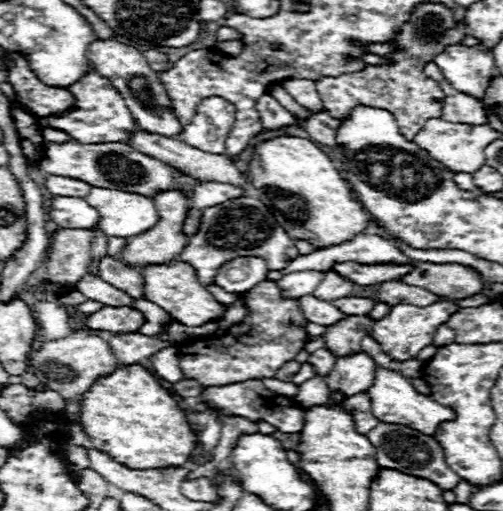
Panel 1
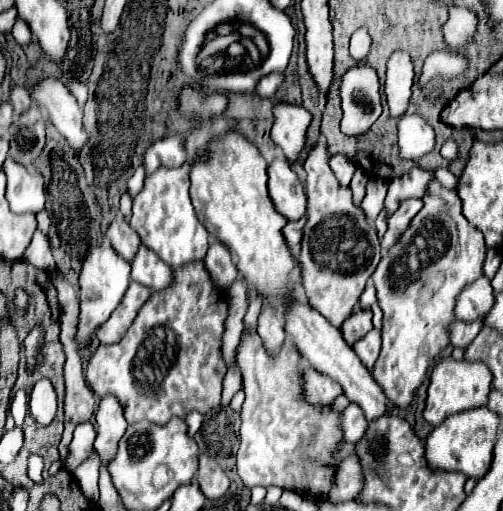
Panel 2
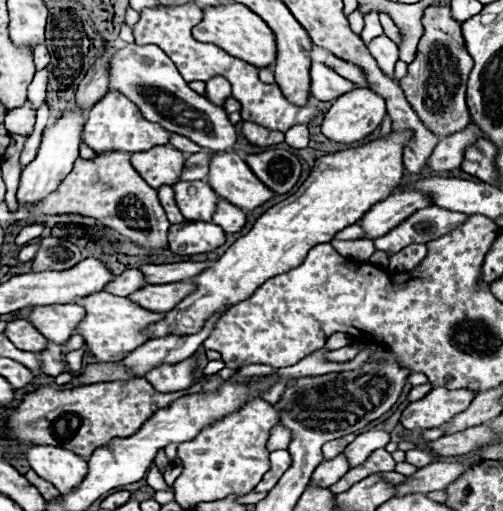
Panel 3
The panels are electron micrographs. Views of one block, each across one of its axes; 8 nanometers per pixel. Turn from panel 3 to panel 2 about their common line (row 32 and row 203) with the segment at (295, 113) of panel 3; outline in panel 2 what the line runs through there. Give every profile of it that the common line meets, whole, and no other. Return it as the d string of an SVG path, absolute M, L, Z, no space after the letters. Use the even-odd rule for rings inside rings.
M186 160L178 168L160 166L156 172L148 174L144 180L144 188L134 196L134 214L132 214L132 228L138 232L142 242L150 246L164 262L172 268L202 260L210 246L210 234L204 230L202 222L196 218L194 206L190 202L190 168L192 160Z

